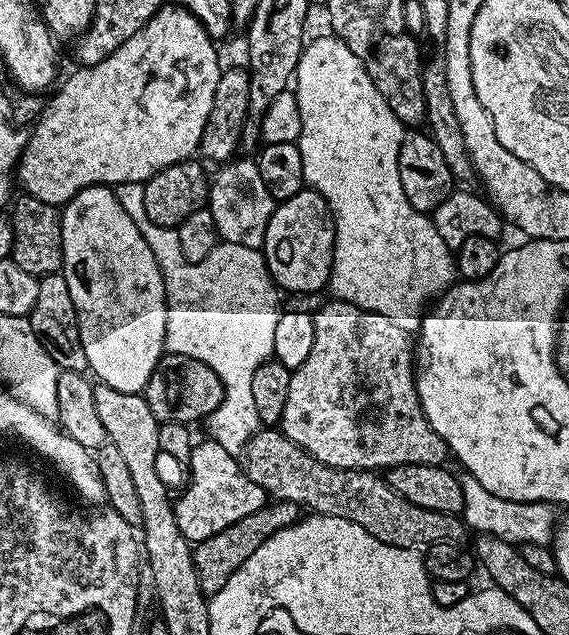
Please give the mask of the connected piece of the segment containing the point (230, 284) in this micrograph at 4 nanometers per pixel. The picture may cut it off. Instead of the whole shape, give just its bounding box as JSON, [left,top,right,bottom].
[115,183,283,456]

